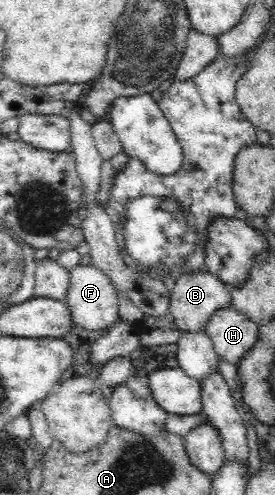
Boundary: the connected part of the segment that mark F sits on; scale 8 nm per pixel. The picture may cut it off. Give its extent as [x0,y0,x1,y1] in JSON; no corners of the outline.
[65,265,119,335]

